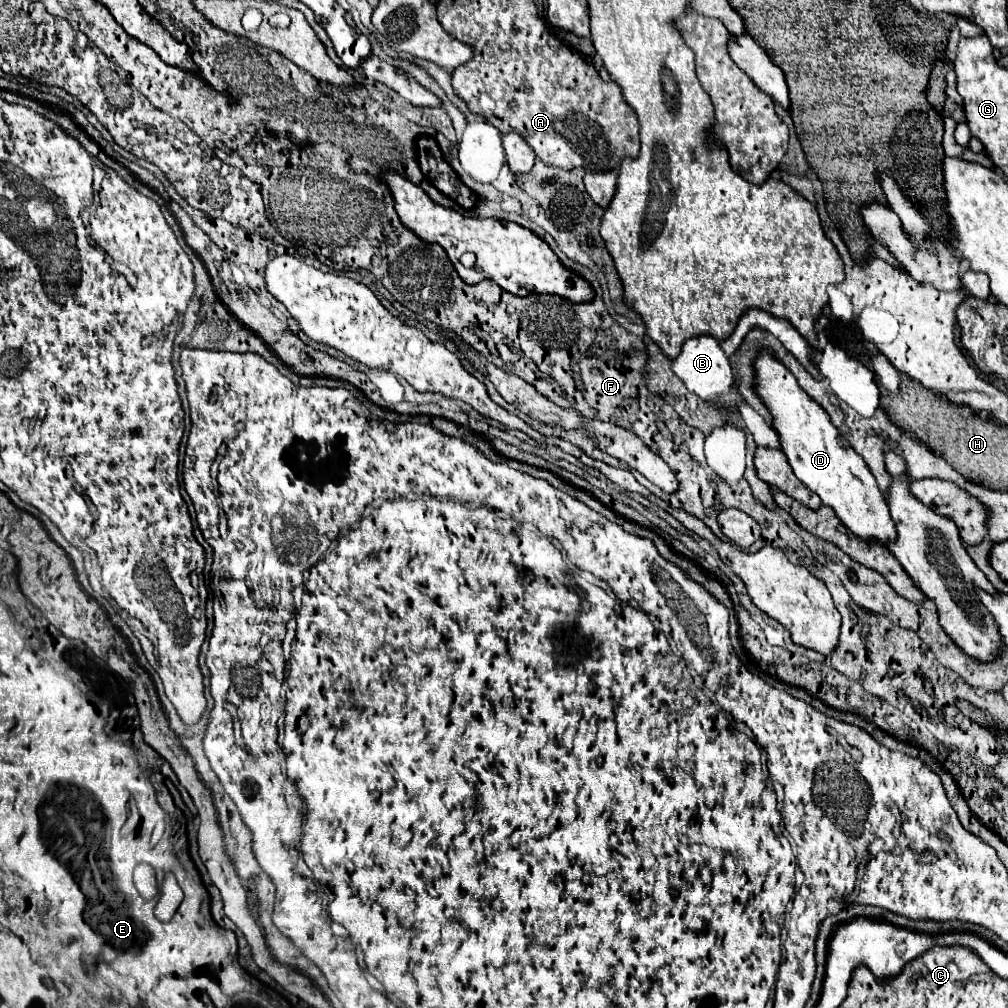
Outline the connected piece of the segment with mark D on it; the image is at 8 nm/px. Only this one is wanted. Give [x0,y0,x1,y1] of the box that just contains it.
[756,351,896,545]

